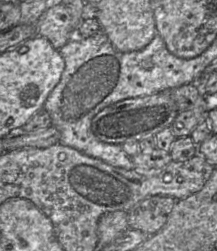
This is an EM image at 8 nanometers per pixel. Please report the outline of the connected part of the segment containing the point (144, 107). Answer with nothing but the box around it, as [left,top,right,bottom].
[91,90,179,144]

